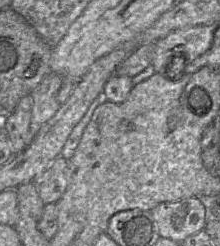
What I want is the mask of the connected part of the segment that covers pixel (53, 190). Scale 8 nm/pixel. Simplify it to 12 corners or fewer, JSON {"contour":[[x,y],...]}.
{"contour":[[60,156],[34,179],[45,205],[56,204],[68,185]]}

